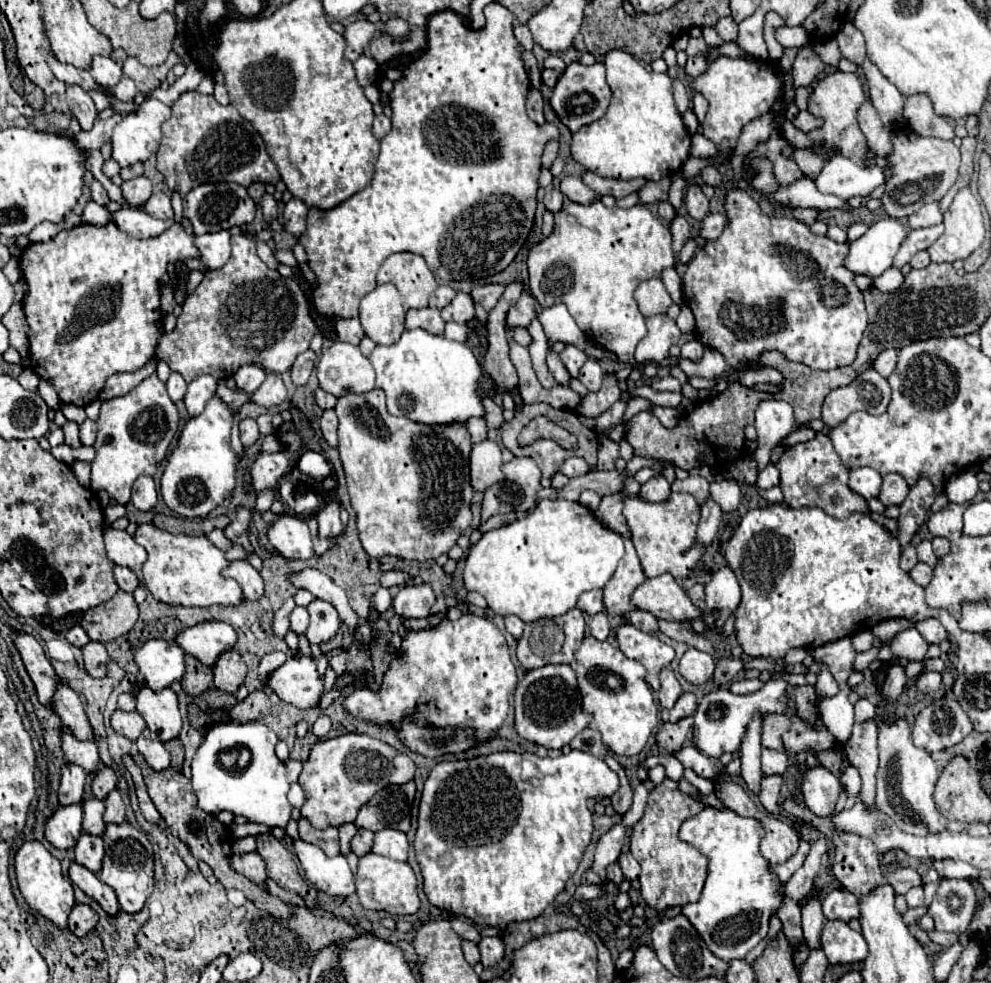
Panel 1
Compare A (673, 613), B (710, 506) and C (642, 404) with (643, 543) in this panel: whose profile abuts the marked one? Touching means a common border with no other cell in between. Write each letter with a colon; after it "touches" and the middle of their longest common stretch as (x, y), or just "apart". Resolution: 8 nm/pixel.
A: touches (662, 573)
B: touches (697, 528)
C: apart

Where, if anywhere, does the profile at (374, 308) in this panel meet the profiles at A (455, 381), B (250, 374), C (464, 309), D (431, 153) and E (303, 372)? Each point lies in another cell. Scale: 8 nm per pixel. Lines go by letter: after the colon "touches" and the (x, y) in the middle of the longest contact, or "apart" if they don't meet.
A: touches (393, 342)
B: apart
C: apart
D: touches (362, 297)
E: apart

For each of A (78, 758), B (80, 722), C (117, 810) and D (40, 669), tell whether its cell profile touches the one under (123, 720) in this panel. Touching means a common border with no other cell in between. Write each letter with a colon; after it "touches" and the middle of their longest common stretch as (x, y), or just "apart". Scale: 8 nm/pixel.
A: apart
B: apart
C: apart
D: apart

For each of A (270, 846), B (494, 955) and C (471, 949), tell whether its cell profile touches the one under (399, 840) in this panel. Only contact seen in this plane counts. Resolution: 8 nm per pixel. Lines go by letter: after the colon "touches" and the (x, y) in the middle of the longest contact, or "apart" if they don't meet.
A: apart
B: apart
C: apart

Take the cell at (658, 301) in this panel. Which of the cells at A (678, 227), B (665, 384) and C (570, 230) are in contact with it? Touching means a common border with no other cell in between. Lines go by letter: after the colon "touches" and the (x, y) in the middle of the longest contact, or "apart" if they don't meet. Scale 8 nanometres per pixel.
A: apart
B: apart
C: touches (634, 291)

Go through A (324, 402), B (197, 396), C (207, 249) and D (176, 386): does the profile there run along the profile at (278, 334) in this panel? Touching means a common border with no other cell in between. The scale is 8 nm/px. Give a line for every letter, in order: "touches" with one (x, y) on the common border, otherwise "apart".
A: apart
B: touches (203, 374)
C: touches (228, 257)
D: touches (181, 375)

